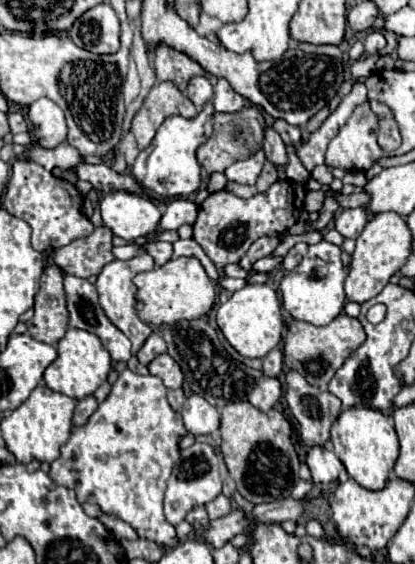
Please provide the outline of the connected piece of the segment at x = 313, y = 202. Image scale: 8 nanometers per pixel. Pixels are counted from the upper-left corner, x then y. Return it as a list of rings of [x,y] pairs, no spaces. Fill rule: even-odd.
[[[309,191],[307,197],[305,197],[305,209],[311,213],[311,211],[320,211],[321,205],[323,205],[323,199],[325,199],[325,193],[323,191]]]

